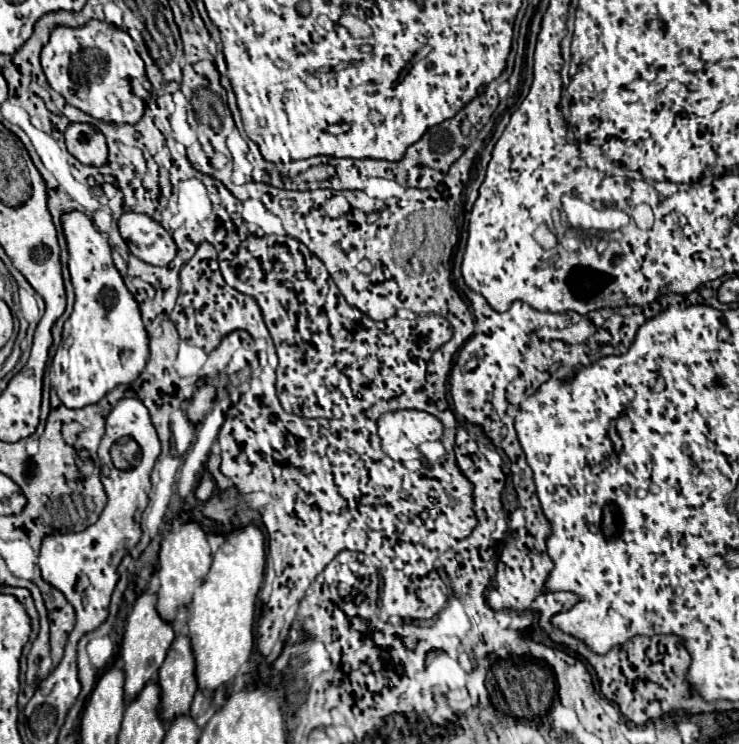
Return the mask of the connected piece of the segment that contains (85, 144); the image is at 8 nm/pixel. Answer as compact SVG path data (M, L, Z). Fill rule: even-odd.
M73 122L65 130L67 150L81 162L89 166L103 166L107 162L105 136L91 124Z

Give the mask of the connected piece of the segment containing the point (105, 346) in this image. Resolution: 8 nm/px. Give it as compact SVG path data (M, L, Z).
M79 210L63 212L63 232L69 248L69 272L75 288L75 306L63 326L61 346L51 364L51 386L67 408L99 402L119 384L133 382L149 358L149 340L139 306L113 266L107 238Z

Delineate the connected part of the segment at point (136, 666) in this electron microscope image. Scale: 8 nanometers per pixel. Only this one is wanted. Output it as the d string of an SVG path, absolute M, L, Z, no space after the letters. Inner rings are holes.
M143 594L137 598L127 626L125 626L125 636L123 636L123 644L121 644L121 658L123 658L123 674L125 674L125 698L131 702L139 696L139 692L151 682L153 674L159 672L171 642L175 640L173 634L173 626L163 622L161 616L155 610L155 602L157 596L155 594Z

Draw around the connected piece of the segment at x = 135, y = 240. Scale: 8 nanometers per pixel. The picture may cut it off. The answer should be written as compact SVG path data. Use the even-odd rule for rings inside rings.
M125 212L119 218L119 232L131 254L153 266L167 266L177 256L177 244L169 230L141 212Z

